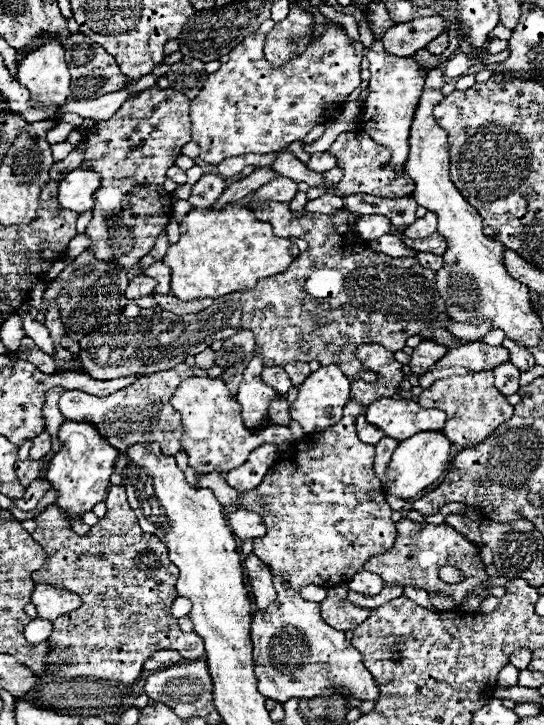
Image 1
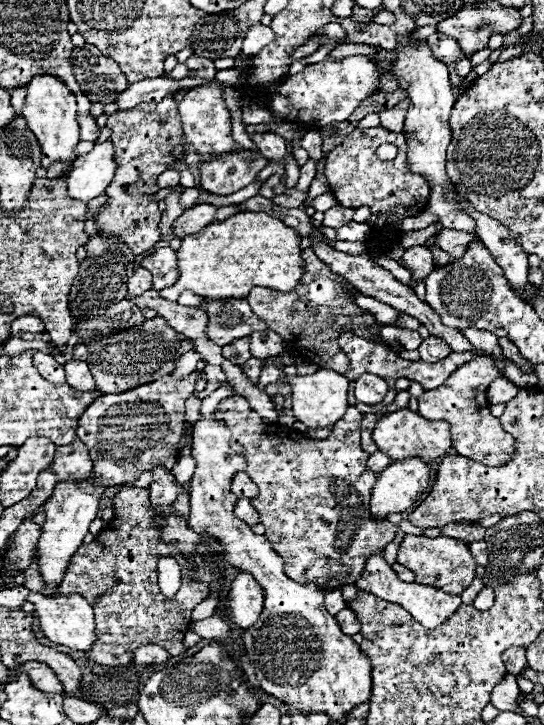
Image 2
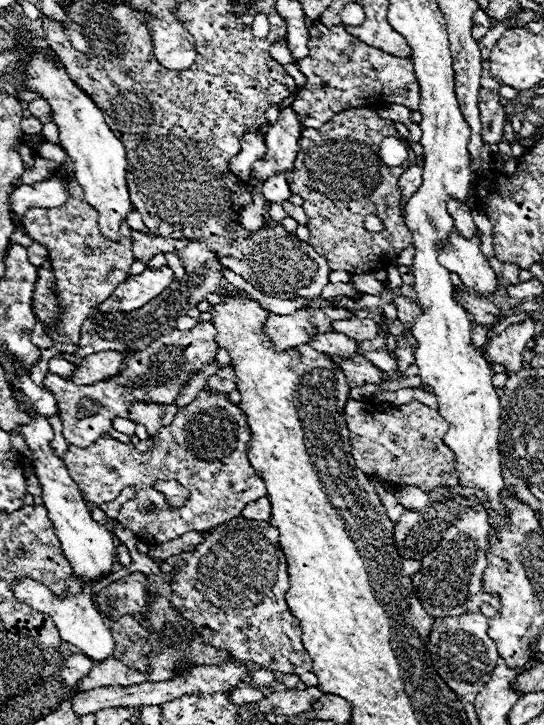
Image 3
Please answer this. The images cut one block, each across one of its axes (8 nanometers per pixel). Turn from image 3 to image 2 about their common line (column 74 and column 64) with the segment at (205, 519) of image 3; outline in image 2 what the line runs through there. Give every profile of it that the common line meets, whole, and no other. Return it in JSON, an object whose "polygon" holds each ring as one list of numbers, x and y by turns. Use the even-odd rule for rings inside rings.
{"polygon":[[76,438,72,444,56,448,50,470,56,474,56,480,86,480,86,476,90,476,90,472,92,472,92,466,94,464,92,464,92,458,88,456,88,448]]}

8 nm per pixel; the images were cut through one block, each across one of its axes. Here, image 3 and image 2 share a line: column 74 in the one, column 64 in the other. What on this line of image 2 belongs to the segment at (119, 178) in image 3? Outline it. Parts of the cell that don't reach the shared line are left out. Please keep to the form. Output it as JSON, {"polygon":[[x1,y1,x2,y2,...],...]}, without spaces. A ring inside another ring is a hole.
{"polygon":[[36,76,28,84,28,96,22,116,30,124,30,130,36,134,40,148,42,148,42,168,50,168,54,162,64,164,64,174,60,178,68,176,68,170,72,168,76,160,76,144,80,142,80,126,76,120,76,98,74,94,62,84,62,80,54,76]]}

